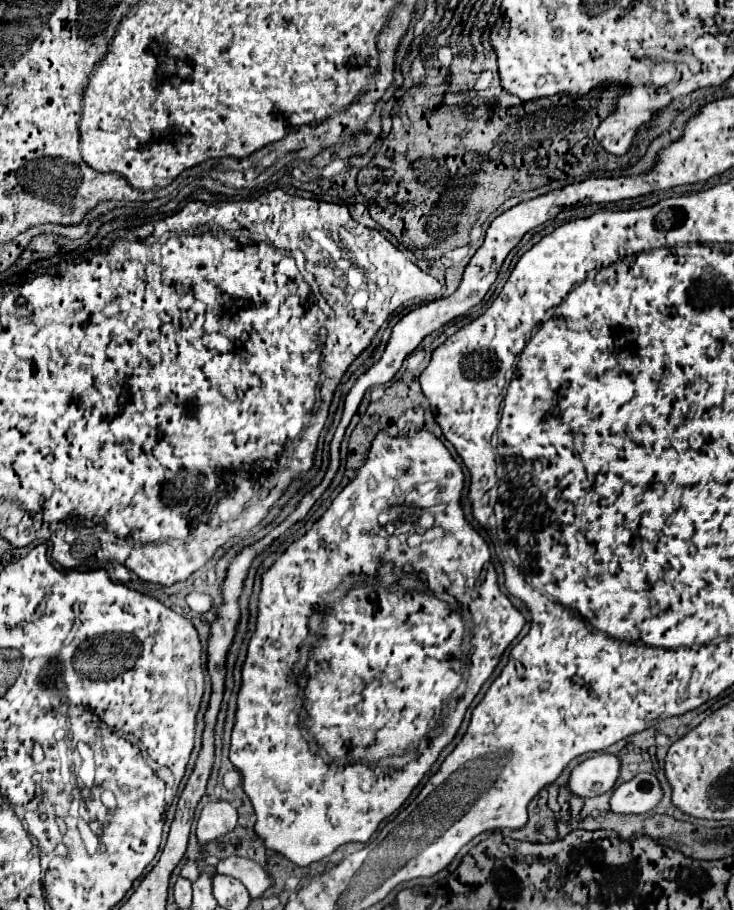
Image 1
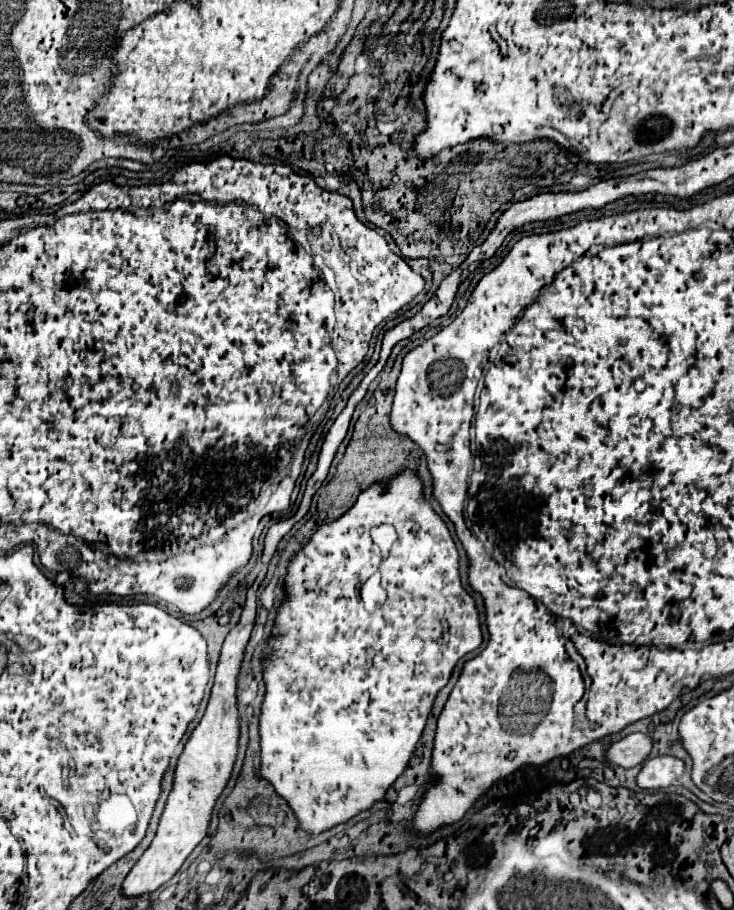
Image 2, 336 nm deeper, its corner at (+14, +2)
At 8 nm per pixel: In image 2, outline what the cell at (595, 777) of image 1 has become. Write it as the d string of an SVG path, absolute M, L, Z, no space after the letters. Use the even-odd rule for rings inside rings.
M632 733L632 735L626 735L624 739L612 743L606 749L606 761L610 765L630 769L630 767L644 763L644 759L650 753L650 747L652 747L652 739L648 735Z

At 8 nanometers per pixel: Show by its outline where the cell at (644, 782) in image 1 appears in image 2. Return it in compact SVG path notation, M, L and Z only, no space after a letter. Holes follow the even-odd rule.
M670 755L654 757L642 765L640 773L636 775L636 785L644 791L658 791L672 785L672 781L676 781L682 773L684 763L680 759Z

